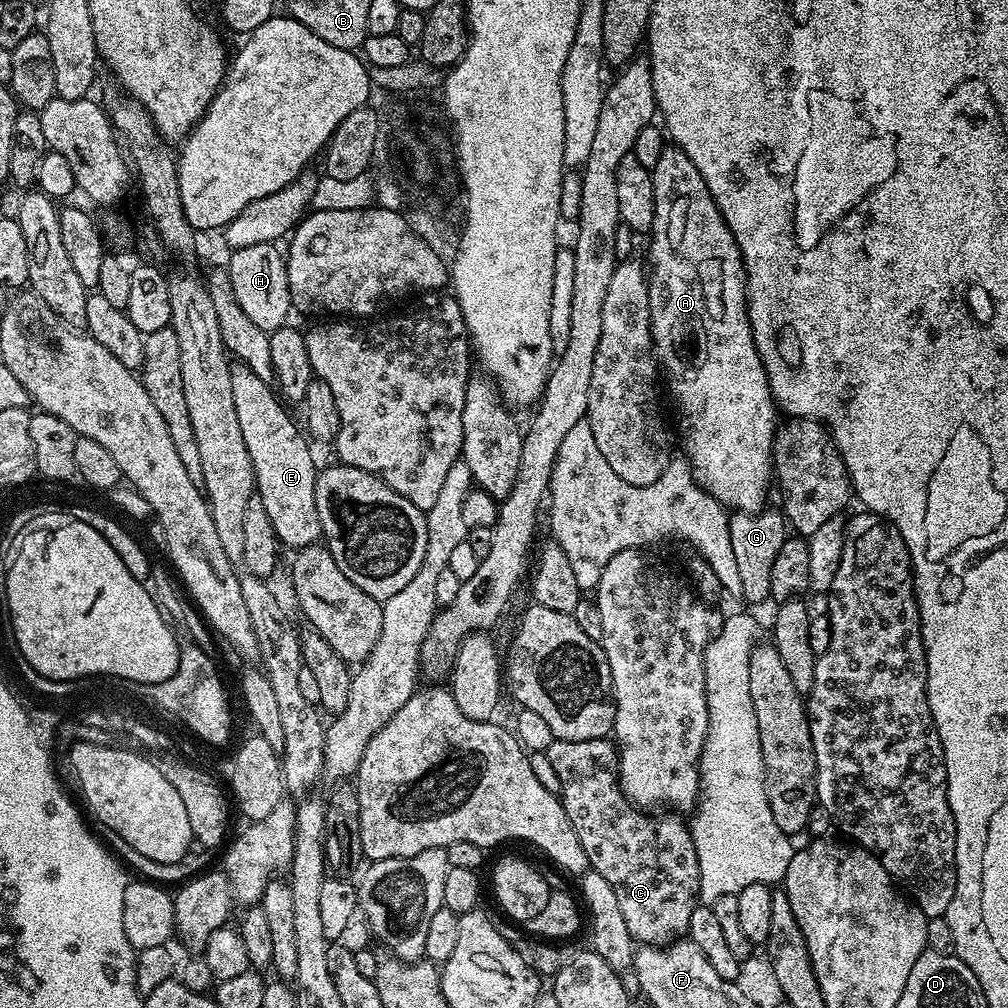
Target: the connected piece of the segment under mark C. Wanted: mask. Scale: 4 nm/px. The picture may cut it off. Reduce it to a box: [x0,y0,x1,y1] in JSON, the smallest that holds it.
[546,739,701,946]

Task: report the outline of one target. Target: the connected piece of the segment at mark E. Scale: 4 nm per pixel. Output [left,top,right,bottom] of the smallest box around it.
[230,362,321,549]

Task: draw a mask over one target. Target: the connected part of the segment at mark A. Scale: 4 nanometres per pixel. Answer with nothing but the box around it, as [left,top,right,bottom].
[648,146,778,512]

